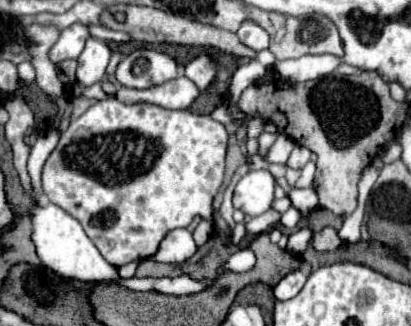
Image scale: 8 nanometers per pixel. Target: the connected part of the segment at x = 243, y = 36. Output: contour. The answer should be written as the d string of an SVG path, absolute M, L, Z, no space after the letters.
M243 21L243 25L237 31L237 37L241 39L241 43L245 43L247 47L255 51L269 47L269 33L253 21Z

